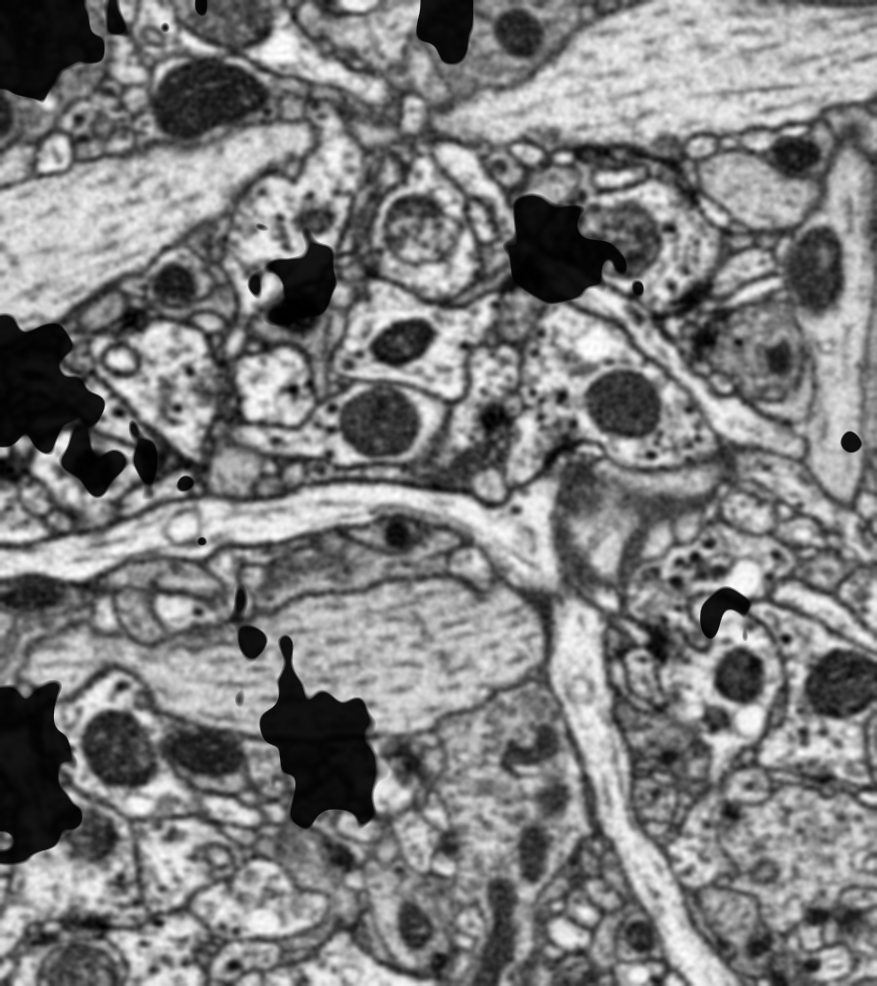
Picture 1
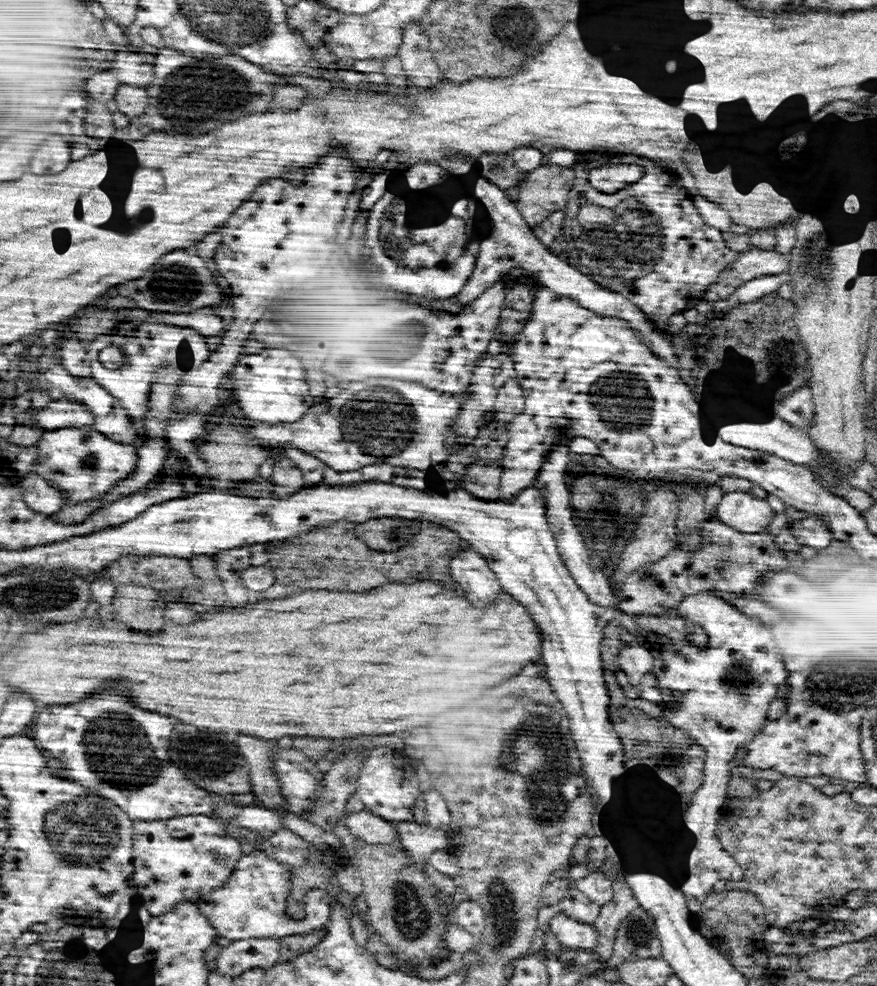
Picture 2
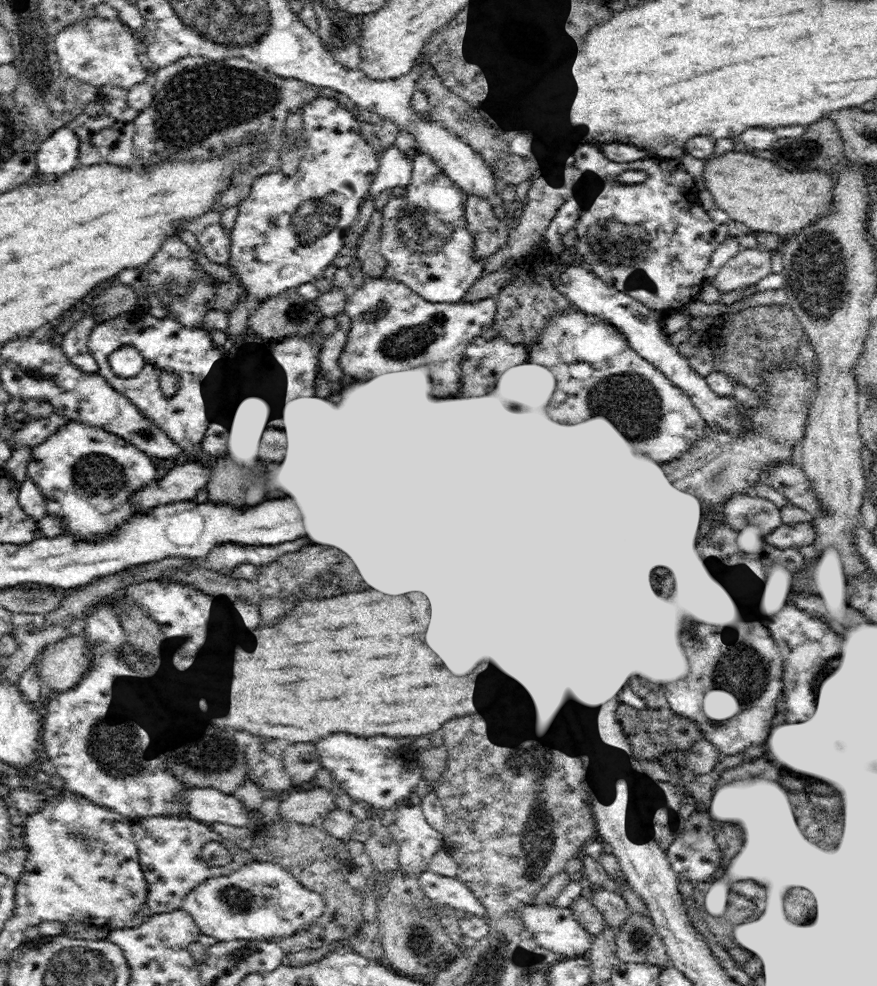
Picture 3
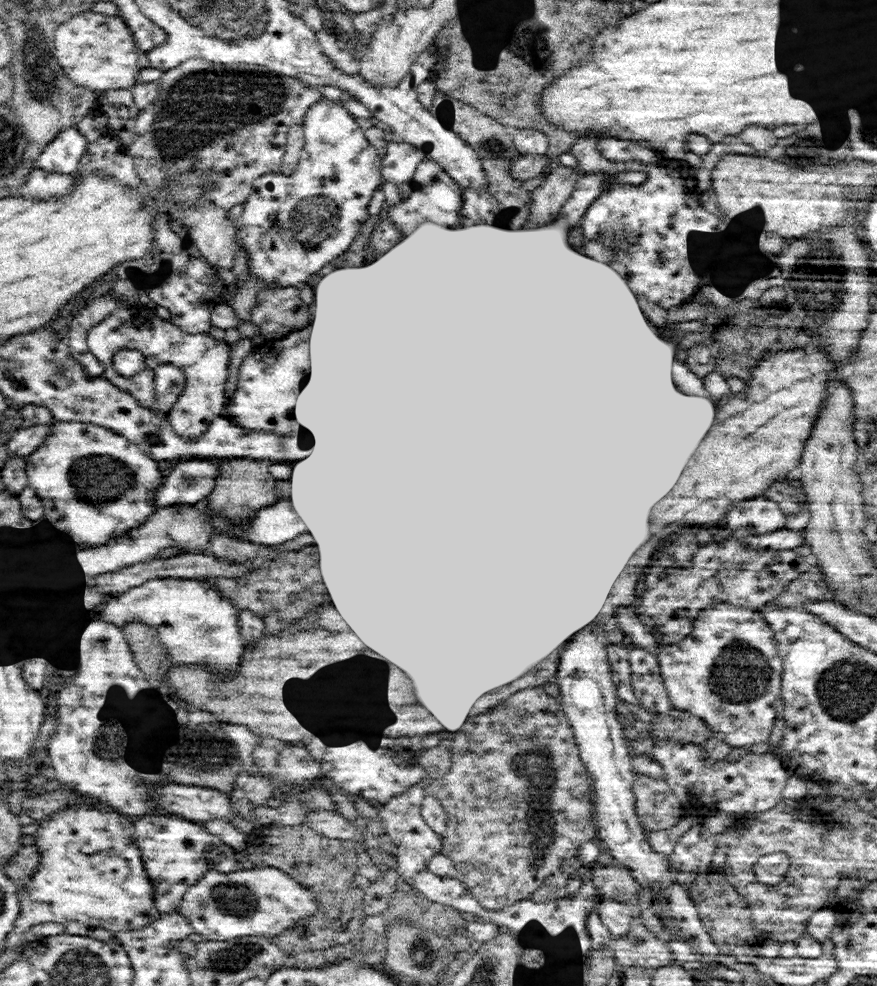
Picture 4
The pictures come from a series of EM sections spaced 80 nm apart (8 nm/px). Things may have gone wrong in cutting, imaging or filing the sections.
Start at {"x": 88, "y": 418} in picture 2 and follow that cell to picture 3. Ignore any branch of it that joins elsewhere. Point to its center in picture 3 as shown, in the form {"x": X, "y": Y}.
{"x": 32, "y": 434}

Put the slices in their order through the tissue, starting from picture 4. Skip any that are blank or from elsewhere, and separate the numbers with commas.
4, 3, 1, 2

